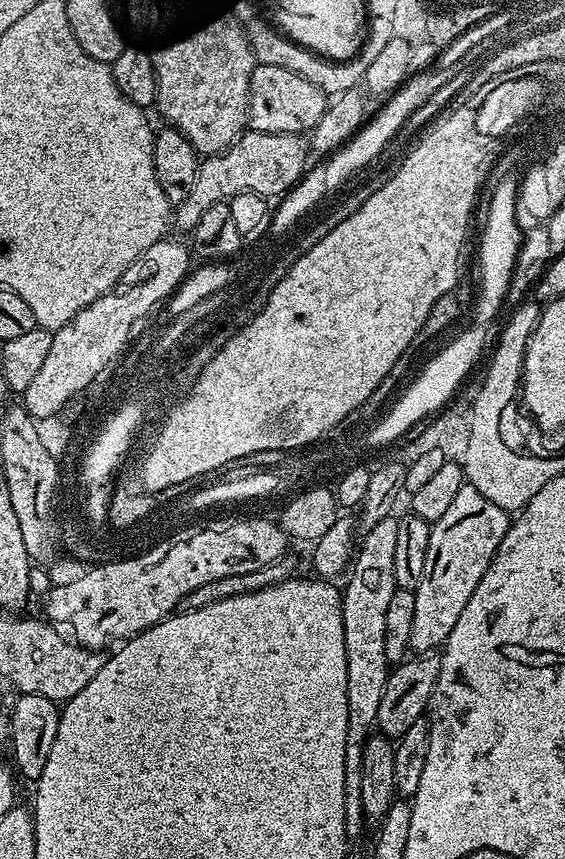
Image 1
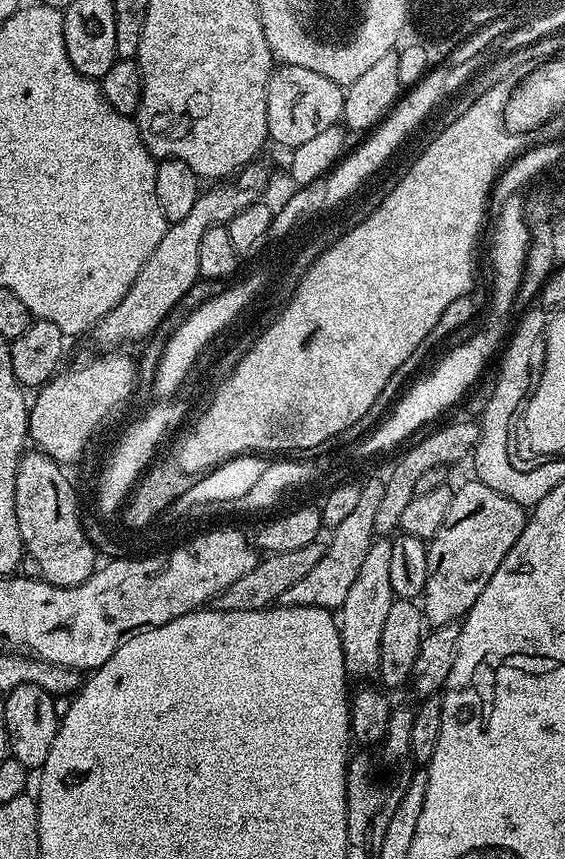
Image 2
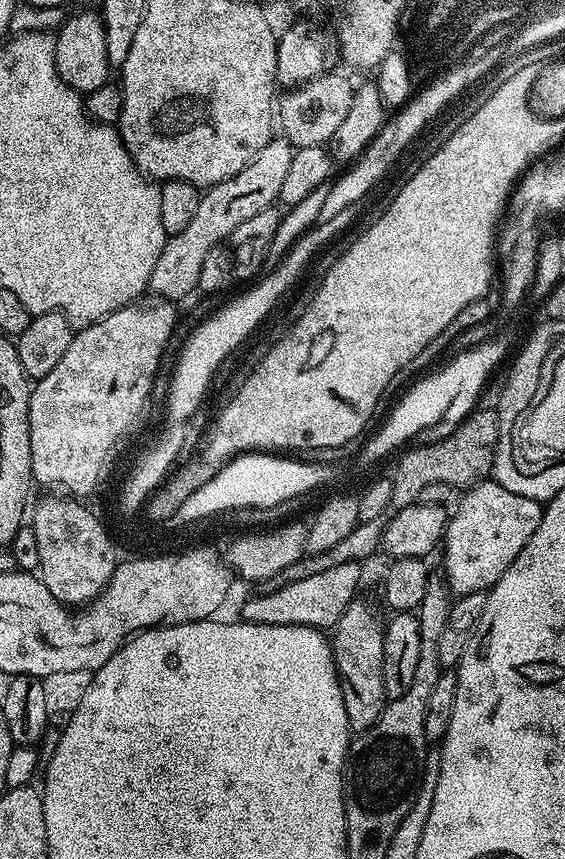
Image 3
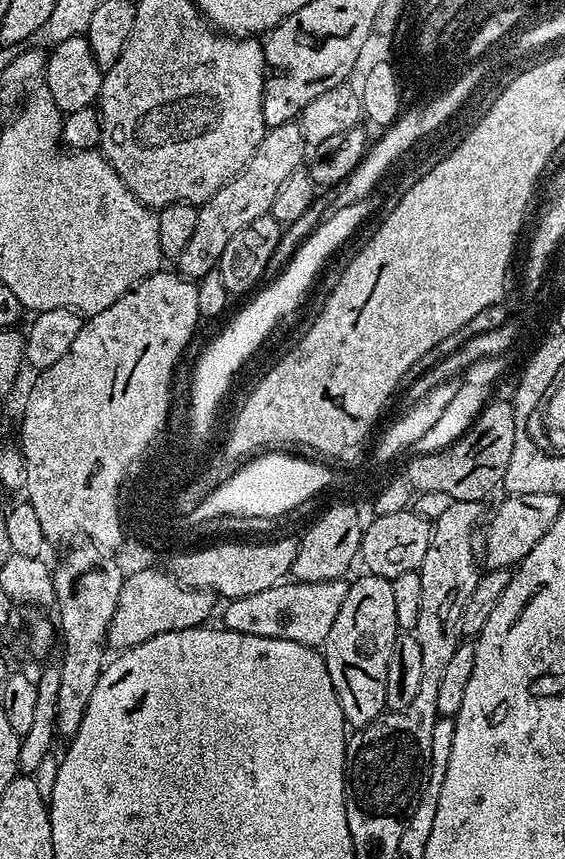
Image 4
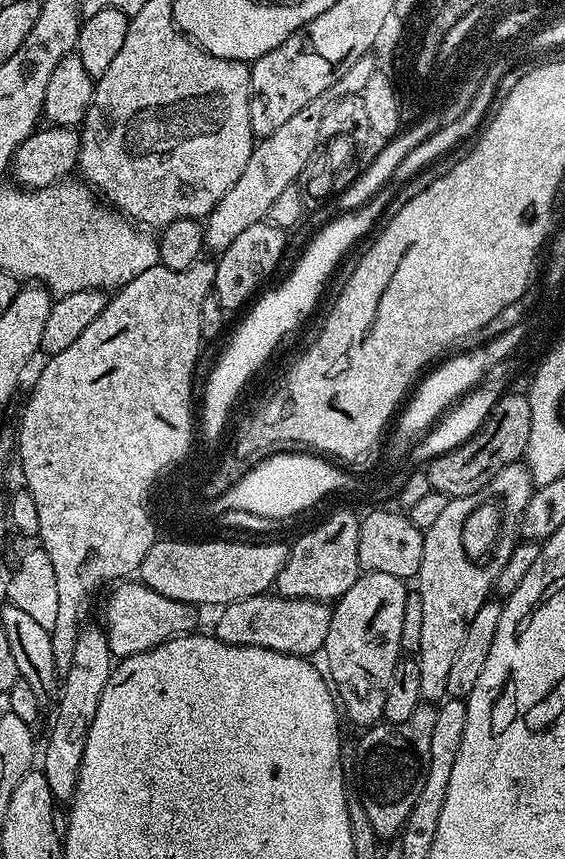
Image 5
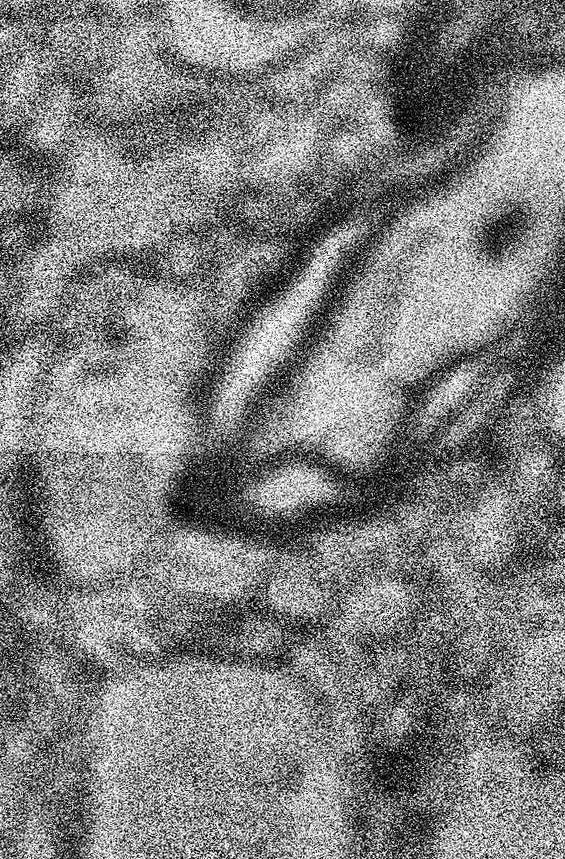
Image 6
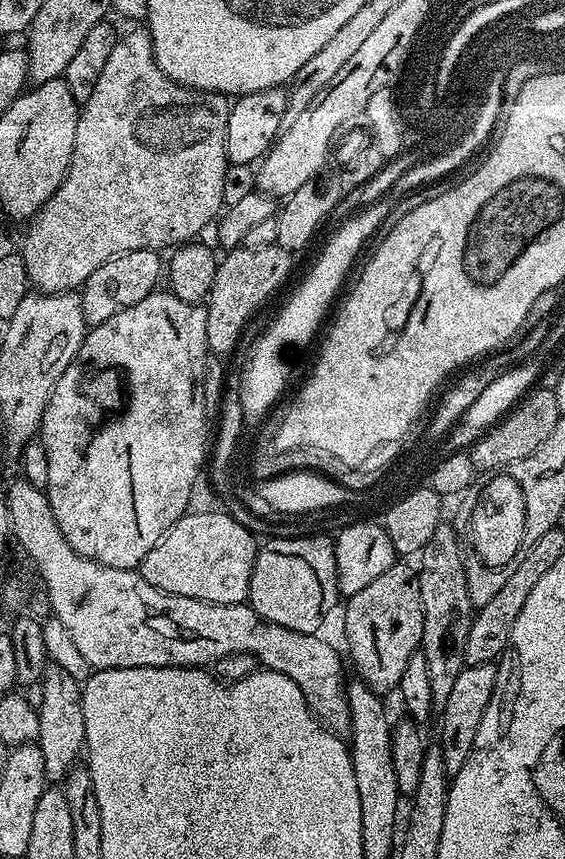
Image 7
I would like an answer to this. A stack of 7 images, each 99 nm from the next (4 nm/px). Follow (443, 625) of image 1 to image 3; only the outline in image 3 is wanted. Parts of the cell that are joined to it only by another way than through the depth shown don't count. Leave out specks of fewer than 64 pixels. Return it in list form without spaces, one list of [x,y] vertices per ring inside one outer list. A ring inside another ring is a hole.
[[[489,478],[480,481],[478,484],[472,485],[463,493],[464,496],[460,500],[460,505],[448,517],[448,528],[444,531],[444,539],[442,541],[442,553],[444,552],[444,569],[442,575],[448,581],[448,591],[457,597],[474,594],[475,592],[487,593],[496,585],[498,578],[502,578],[502,574],[506,574],[506,570],[514,562],[514,558],[518,558],[518,554],[522,554],[522,546],[526,546],[526,542],[530,542],[530,538],[534,534],[534,530],[538,530],[538,522],[542,522],[542,514],[544,513],[544,504],[534,498],[522,498],[522,494],[514,494],[511,490],[506,490],[506,486],[502,486],[495,478]]]

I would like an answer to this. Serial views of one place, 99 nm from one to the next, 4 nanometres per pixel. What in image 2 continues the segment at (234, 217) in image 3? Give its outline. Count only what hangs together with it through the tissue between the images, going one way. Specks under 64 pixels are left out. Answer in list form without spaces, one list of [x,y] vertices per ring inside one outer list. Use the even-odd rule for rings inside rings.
[[[253,162],[247,168],[241,168],[238,175],[231,182],[212,186],[209,190],[201,191],[198,202],[194,202],[194,210],[182,218],[182,222],[169,224],[168,233],[158,242],[154,254],[146,258],[146,266],[138,270],[138,278],[130,286],[126,298],[110,314],[106,314],[96,323],[94,337],[104,350],[120,350],[131,340],[144,342],[160,322],[180,302],[196,282],[201,279],[198,266],[198,248],[202,236],[216,225],[227,225],[246,206],[257,203],[260,196],[268,188],[268,172],[260,165]]]

